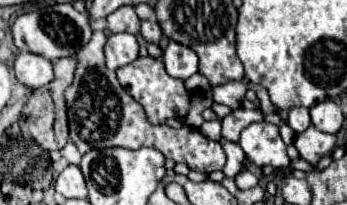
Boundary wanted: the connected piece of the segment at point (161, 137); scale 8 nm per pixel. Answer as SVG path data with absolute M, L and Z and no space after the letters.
M93 31L91 41L75 55L77 69L73 83L65 89L67 101L67 117L69 117L69 139L77 145L79 153L89 153L89 149L107 149L107 147L125 147L125 149L141 149L153 147L175 163L185 163L189 169L211 173L221 171L225 165L225 151L219 141L211 141L203 137L193 127L173 129L167 125L151 125L145 117L143 107L123 89L115 71L105 67L103 47L105 33Z

